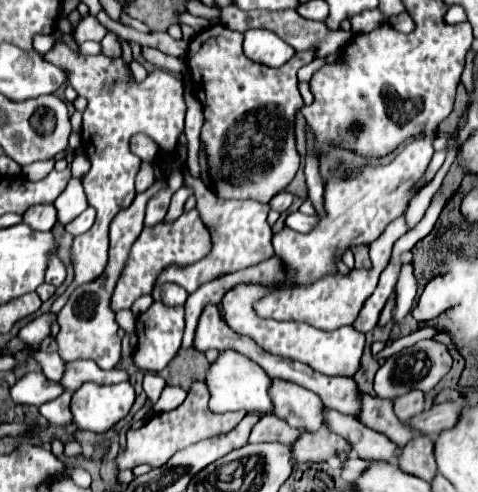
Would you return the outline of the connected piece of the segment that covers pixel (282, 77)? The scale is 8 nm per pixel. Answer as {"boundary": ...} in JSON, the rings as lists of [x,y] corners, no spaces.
{"boundary":[[[222,24],[208,26],[204,32],[192,38],[188,46],[186,62],[190,66],[194,78],[196,98],[204,106],[204,126],[202,126],[202,142],[206,146],[210,158],[210,172],[216,182],[216,194],[220,198],[236,198],[236,200],[258,200],[268,204],[278,192],[282,192],[296,176],[300,166],[300,156],[294,144],[294,114],[302,108],[302,96],[298,90],[296,72],[314,60],[312,50],[298,52],[290,62],[280,68],[270,68],[258,62],[252,62],[244,56],[242,50],[242,34],[234,32]]]}

